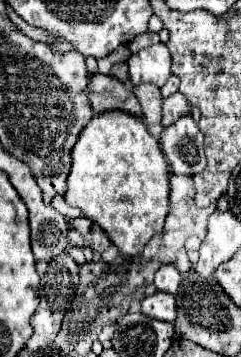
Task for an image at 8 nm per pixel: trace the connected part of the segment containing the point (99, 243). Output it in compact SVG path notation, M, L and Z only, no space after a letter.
M93 224L93 232L91 232L91 242L89 242L89 246L95 250L95 252L105 252L109 246L111 246L111 240L109 240L109 236L97 226L97 224Z

